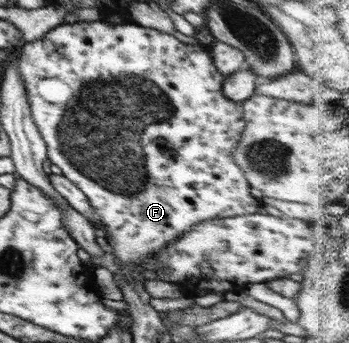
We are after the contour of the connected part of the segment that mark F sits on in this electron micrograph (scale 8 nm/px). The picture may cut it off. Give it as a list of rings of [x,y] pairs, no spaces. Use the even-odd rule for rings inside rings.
[[[110,19],[97,21],[76,21],[72,24],[65,23],[52,28],[43,38],[28,42],[20,46],[18,69],[25,83],[29,104],[31,105],[31,116],[35,120],[35,126],[46,144],[48,160],[58,170],[62,171],[70,182],[73,182],[93,207],[94,213],[100,220],[101,228],[107,234],[109,249],[117,258],[117,266],[113,274],[123,273],[126,277],[143,277],[144,282],[153,273],[142,271],[143,264],[155,262],[157,254],[172,243],[191,226],[199,221],[211,221],[216,218],[231,218],[257,213],[262,201],[253,198],[251,187],[245,179],[245,174],[233,159],[233,152],[237,150],[237,144],[241,142],[241,134],[245,130],[246,120],[241,109],[241,104],[229,100],[222,93],[222,82],[225,75],[221,74],[212,61],[212,57],[201,44],[185,44],[173,35],[159,32],[158,30],[139,26],[133,22],[122,22],[118,25],[112,24]],[[157,138],[165,138],[169,146],[175,150],[175,156],[167,156],[161,146],[157,146]]]

